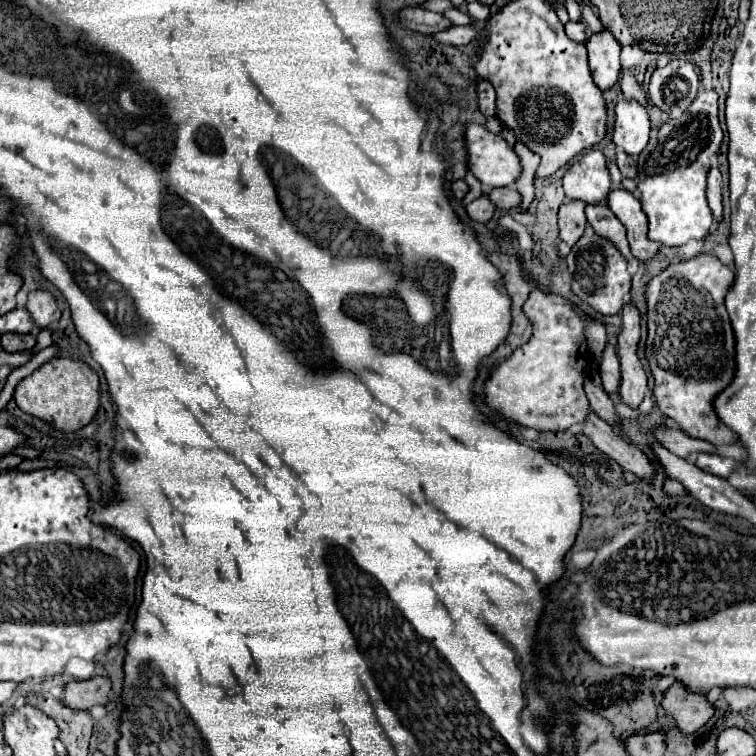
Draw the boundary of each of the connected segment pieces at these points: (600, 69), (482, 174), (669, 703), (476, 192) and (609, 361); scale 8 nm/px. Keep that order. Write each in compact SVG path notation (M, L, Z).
M602 30L600 34L592 34L588 38L586 48L594 84L602 92L614 88L620 74L620 44L616 44L614 36L608 30Z
M468 124L466 140L470 172L484 186L510 186L518 180L522 174L520 158L502 136L488 132L484 126Z
M676 680L674 686L670 686L670 690L664 694L662 706L684 734L700 730L716 712L704 694L690 692L680 680Z
M467 172L466 176L464 177L464 181L470 188L470 193L467 193L466 196L462 199L462 204L466 206L474 199L482 195L482 188L481 183L470 172Z
M606 346L604 354L602 354L600 378L604 382L606 392L618 396L618 388L620 388L620 360L616 356L616 348L614 346Z

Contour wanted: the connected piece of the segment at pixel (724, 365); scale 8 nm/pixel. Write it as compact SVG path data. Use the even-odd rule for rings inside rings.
M700 254L670 264L646 290L648 304L652 304L652 308L648 308L646 358L656 380L654 398L658 408L678 422L688 436L708 440L716 446L738 442L738 436L716 416L714 410L714 398L736 374L736 342L724 306L732 282L734 274L728 266L712 254Z

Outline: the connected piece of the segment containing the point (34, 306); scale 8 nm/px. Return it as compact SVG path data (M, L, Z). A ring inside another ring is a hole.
M36 290L36 292L28 294L26 310L30 312L30 316L38 328L50 328L52 324L56 324L60 320L60 310L56 306L54 296L44 290Z

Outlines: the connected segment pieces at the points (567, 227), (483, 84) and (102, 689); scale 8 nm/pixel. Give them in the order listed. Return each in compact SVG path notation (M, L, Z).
M572 200L572 202L560 206L560 212L558 212L560 238L568 246L574 246L576 240L584 234L584 228L586 228L584 206L586 206L586 202L582 202L582 200Z
M480 78L478 84L478 106L482 110L484 116L496 116L496 94L494 94L494 86L486 80Z
M94 676L90 680L72 680L62 688L60 700L64 706L72 710L90 710L96 704L104 704L108 700L110 680L102 676Z

